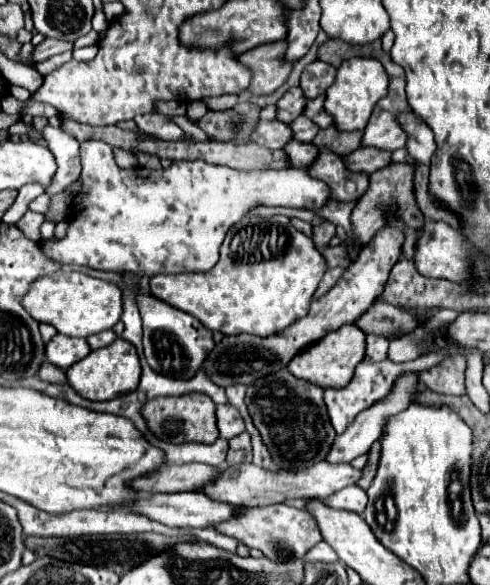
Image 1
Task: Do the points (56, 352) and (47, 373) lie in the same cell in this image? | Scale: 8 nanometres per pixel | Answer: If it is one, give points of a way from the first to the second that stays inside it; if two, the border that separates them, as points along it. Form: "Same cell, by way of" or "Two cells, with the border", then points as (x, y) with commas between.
Two cells, with the border (46, 360), (49, 361), (49, 363), (55, 365), (56, 368), (62, 369), (64, 372), (66, 372)

